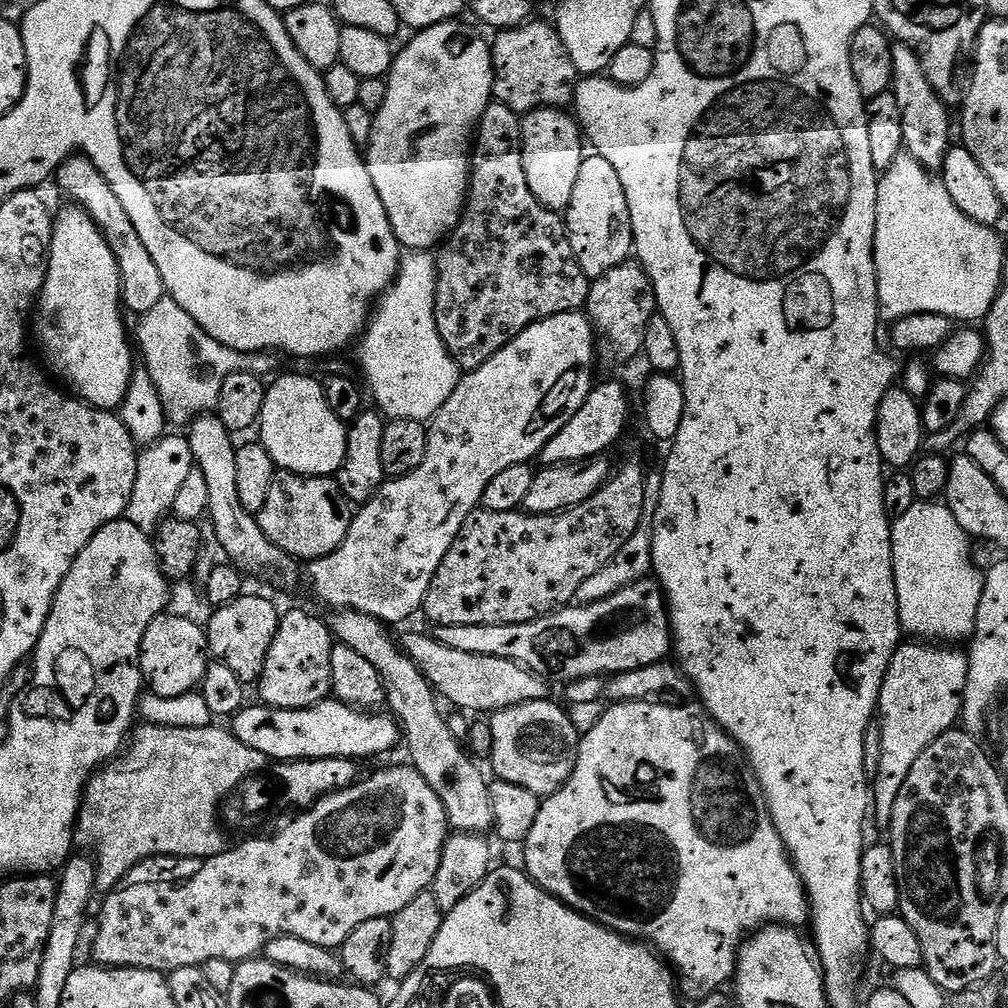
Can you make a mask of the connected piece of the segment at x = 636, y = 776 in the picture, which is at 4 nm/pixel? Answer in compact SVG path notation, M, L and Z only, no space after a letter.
M639 700L638 702L626 702L625 704L612 704L601 714L596 720L596 725L587 733L586 731L580 738L580 749L578 750L578 758L574 770L570 774L567 782L560 787L552 796L547 797L541 803L538 810L538 818L534 821L534 827L530 829L530 834L525 838L522 845L524 851L523 871L528 873L528 877L540 888L544 888L551 896L557 896L568 908L580 912L586 918L590 918L596 924L601 924L610 929L611 932L618 933L619 936L626 936L629 940L643 942L651 946L671 967L674 969L675 975L678 977L678 988L682 993L685 1001L697 1002L705 999L708 995L721 991L725 986L731 985L736 975L736 957L740 954L740 946L746 939L746 934L751 934L758 928L763 928L765 924L782 924L790 928L799 929L800 924L807 925L810 920L810 909L808 907L808 893L804 890L804 884L800 881L800 876L796 873L796 867L792 865L792 857L784 848L782 838L778 834L778 830L772 821L772 815L768 809L768 803L764 797L764 791L760 785L760 779L754 774L752 765L749 764L747 756L743 750L732 741L731 736L704 711L703 707L696 708L679 708L676 704L660 704L664 702L649 702Z

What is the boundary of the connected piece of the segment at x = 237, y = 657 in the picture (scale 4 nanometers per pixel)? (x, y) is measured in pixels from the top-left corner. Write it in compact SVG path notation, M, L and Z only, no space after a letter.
M245 594L234 602L215 609L211 614L213 616L206 623L211 659L230 666L230 670L234 670L234 674L238 674L245 685L255 685L266 666L270 642L274 642L274 634L280 625L281 609L276 609L275 602L264 596Z

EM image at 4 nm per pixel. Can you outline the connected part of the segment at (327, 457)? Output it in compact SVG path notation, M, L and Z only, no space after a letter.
M277 375L273 384L267 385L268 393L262 406L262 414L258 425L259 443L270 454L277 469L285 472L297 472L300 476L331 476L335 477L340 471L342 462L346 458L346 438L348 429L345 421L330 410L326 402L323 383L312 376L280 376Z

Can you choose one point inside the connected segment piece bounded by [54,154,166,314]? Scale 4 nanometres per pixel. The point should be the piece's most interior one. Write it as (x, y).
(141, 286)

